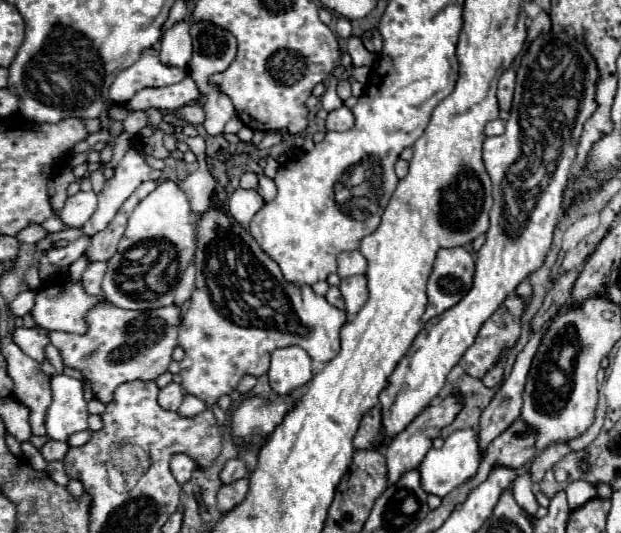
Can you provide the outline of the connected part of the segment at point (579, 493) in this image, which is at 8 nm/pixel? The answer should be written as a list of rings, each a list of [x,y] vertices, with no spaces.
[[[571,481],[571,485],[567,485],[565,493],[567,493],[569,507],[571,509],[577,509],[583,503],[587,503],[589,499],[595,499],[597,497],[597,487],[591,485],[589,481]]]

